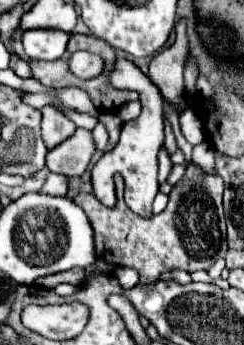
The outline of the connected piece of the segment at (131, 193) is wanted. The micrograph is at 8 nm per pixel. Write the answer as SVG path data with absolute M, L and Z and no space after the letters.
M117 56L117 62L113 64L113 70L109 74L109 84L113 88L129 88L139 92L139 102L143 106L141 116L135 120L129 120L121 128L119 142L115 144L113 150L105 152L97 164L91 170L91 184L93 184L93 194L105 204L113 206L115 202L115 184L113 184L113 174L121 174L125 178L125 202L127 206L143 216L149 218L151 204L159 192L159 182L157 182L157 152L163 144L163 96L159 88L127 58Z

